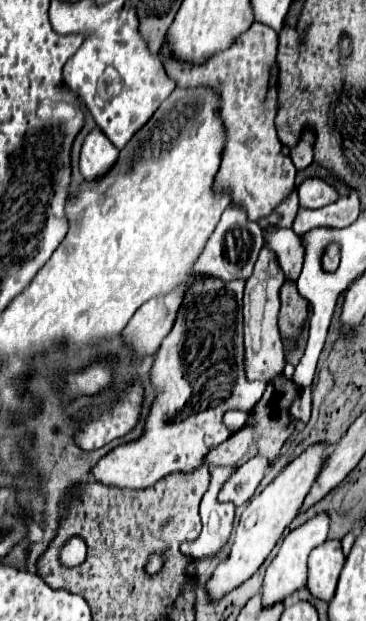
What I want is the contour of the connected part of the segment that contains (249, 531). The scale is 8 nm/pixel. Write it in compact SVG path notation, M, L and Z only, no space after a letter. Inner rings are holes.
M324 443L310 445L306 449L306 453L300 453L296 459L292 459L272 479L272 483L248 503L248 507L244 509L240 523L236 527L236 539L234 539L234 545L230 549L228 559L216 567L216 571L212 573L212 579L206 585L212 599L218 599L224 593L232 591L234 587L238 587L240 583L244 583L264 563L264 559L274 549L276 541L282 537L284 529L298 515L310 487L316 483L316 477L320 475L320 469L324 467L324 461L326 461L326 449L328 449L328 445L324 445Z

